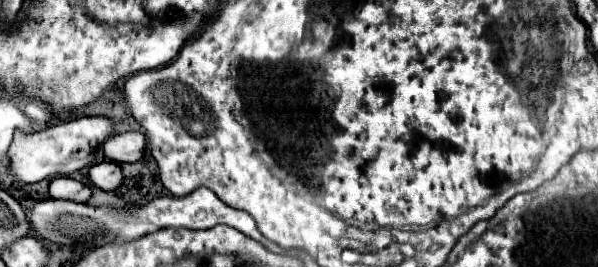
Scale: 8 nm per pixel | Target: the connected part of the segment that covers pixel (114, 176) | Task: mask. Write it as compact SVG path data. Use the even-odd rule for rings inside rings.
M98 163L98 165L92 165L90 167L90 173L88 173L88 179L102 191L112 191L116 187L120 187L124 175L122 175L122 169L118 163Z

